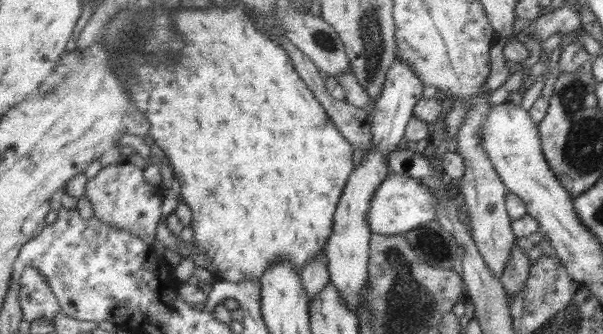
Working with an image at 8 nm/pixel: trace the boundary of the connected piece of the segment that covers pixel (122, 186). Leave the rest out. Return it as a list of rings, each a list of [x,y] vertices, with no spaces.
[[[126,160],[105,166],[93,179],[88,180],[86,199],[92,204],[95,215],[105,223],[138,235],[152,246],[163,215],[164,189],[145,181],[143,170]]]

